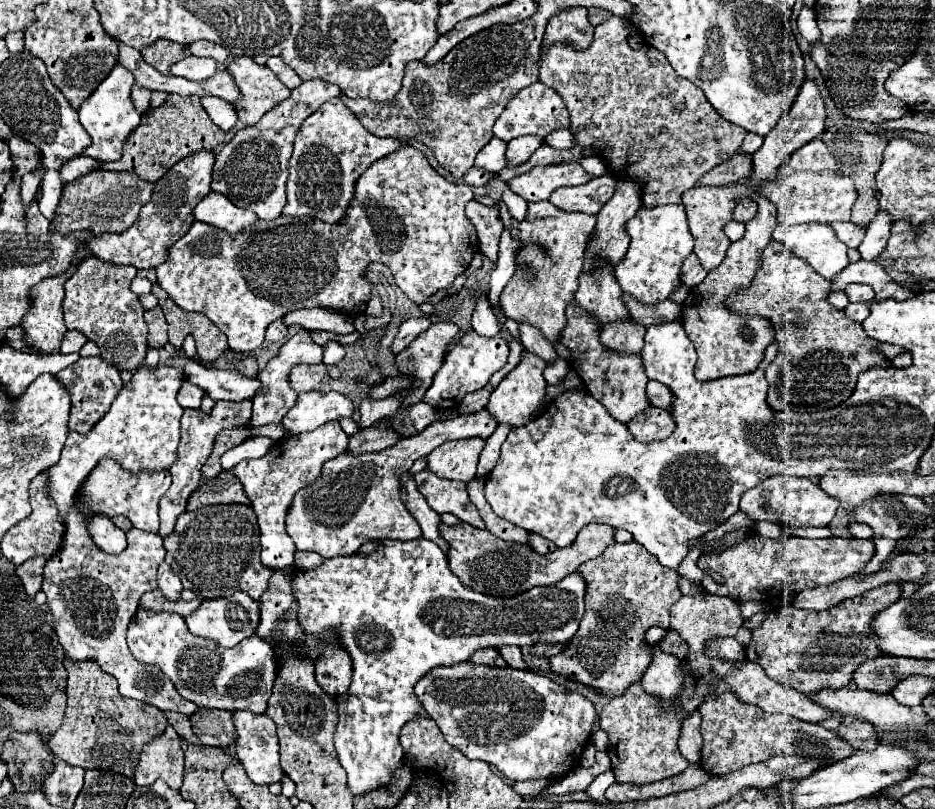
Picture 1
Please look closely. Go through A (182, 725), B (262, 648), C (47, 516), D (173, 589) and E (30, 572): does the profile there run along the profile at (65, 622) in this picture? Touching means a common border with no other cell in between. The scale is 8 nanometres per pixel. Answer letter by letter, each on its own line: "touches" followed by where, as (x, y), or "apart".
A: touches (177, 711)
B: touches (154, 664)
C: touches (61, 543)
D: touches (156, 573)
E: touches (43, 575)

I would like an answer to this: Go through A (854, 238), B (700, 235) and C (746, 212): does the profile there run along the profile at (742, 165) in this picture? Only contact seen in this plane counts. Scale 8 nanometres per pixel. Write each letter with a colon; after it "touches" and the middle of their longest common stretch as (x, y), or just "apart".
A: apart
B: touches (721, 185)
C: apart

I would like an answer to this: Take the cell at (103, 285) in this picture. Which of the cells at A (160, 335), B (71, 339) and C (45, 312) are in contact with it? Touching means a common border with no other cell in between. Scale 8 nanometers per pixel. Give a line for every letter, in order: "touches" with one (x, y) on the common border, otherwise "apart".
A: touches (146, 327)
B: touches (79, 332)
C: touches (64, 292)

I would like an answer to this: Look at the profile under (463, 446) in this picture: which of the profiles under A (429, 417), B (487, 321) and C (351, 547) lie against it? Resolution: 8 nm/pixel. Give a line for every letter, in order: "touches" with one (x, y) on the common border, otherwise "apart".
A: apart
B: apart
C: touches (456, 439)

